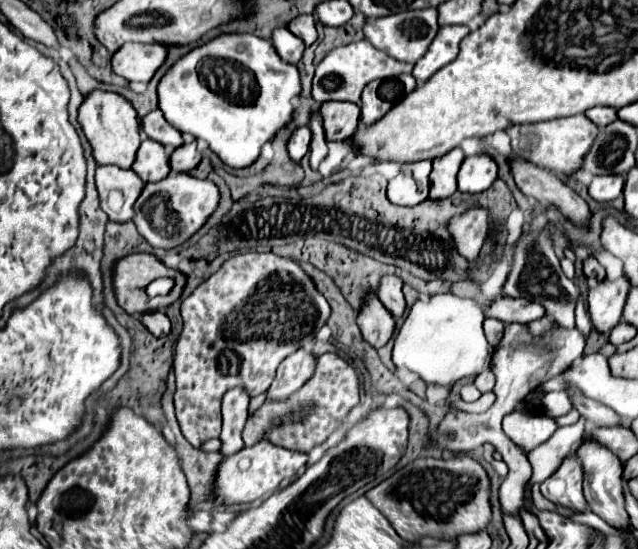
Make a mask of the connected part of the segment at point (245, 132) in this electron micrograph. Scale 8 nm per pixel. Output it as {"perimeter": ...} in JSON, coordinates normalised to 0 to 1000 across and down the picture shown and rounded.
{"perimeter":[[[353,60],[306,86],[284,104],[249,151],[249,199],[255,213],[284,242],[321,253],[334,279],[359,304],[390,304],[409,282],[409,268],[453,228],[459,217],[459,177],[472,169],[472,144],[462,118],[447,115],[425,75],[387,60]]]}

